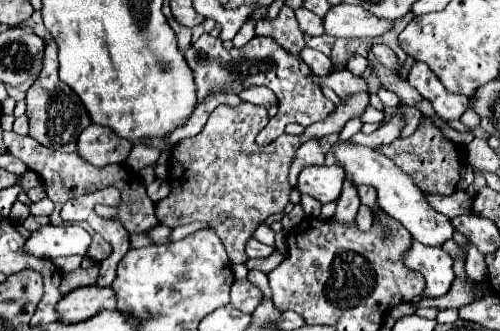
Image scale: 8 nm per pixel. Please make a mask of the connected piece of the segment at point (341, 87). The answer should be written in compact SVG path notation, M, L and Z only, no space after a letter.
M348 70L330 72L330 74L326 74L326 76L316 76L316 74L312 74L312 80L314 80L314 84L318 84L320 88L330 88L330 90L334 90L340 100L346 100L346 98L350 98L352 94L358 94L358 92L368 92L366 80L360 78L360 76L354 76L354 74L348 72Z

